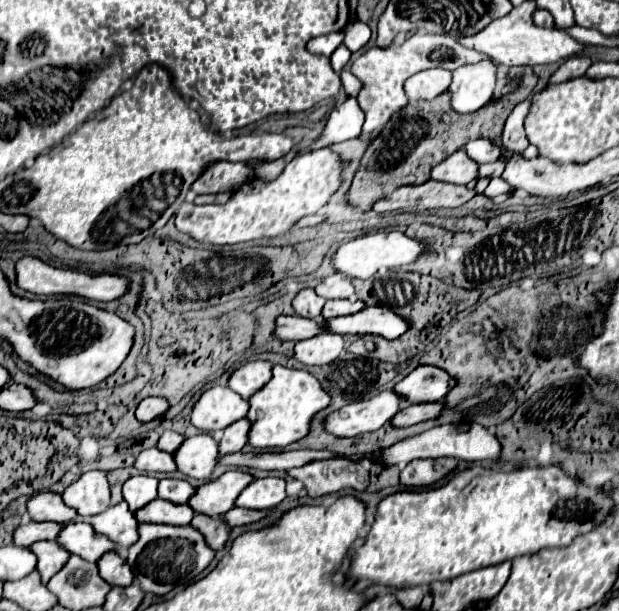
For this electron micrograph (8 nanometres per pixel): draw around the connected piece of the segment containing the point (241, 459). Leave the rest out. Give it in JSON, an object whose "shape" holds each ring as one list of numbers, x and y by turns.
{"shape":[[294,450,294,452,264,452,264,454,236,452,230,456,222,456,220,464,250,466,260,470,290,470,296,466,304,466,312,460,328,460,328,458,340,458,340,454,328,450]]}

